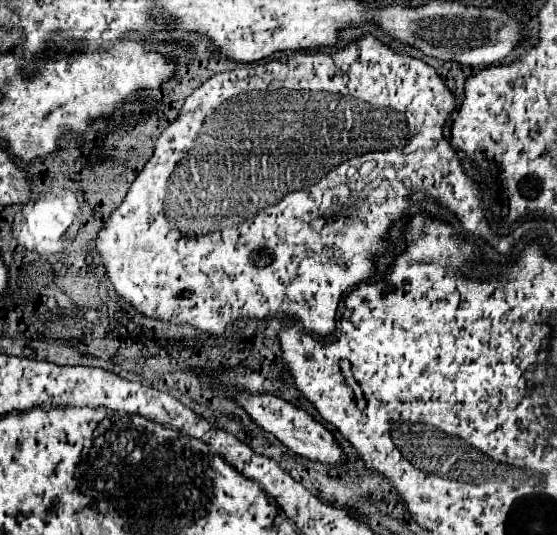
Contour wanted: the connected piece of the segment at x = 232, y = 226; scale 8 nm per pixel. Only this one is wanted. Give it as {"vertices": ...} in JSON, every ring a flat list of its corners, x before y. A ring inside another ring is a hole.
{"vertices":[[366,34,362,40,350,44,344,50,334,52,334,54,282,56,282,58,272,60,262,66,240,66,230,72,214,74,210,80,206,80,200,88,196,88,186,98,182,114,178,116,176,122,172,122,162,132,162,136,156,142,154,156,148,160,144,170,138,174,138,178,130,186,120,208,112,214,112,218,100,230,96,248,98,248,100,256,104,258,108,278,114,284,116,292,126,302,130,302,140,314,150,316,150,318,160,318,164,322,172,322,172,324,188,322,190,326,196,326,204,332,222,334,226,330,226,326,232,326,232,322,240,320,242,316,262,322,266,314,284,312,284,314,296,316,302,322,302,326,306,328,306,332,312,330,320,336,326,336,326,334,334,332,334,326,336,326,334,316,336,316,340,296,350,286,356,286,356,284,368,280,374,274,374,258,384,256,386,250,390,248,390,244,384,240,384,236,386,236,388,228,396,220,402,218,404,210,408,210,410,196,436,198,444,208,452,210,458,216,464,230,488,240,498,252,510,254,510,250,519,236,498,235,490,230,488,220,484,216,484,208,482,208,480,186,462,170,462,162,460,162,456,150,450,146,450,142,442,134,442,128,454,110,456,110,456,98,432,66,428,66,426,62,422,62,418,58,392,52,388,46,380,44,372,34],[364,162,372,162,374,164,372,178,382,180,382,200,360,200,360,204,358,204,358,202,352,202,354,190,346,190,346,184,354,182,354,186,356,186,356,176,348,178,348,170,350,168,360,170,360,166],[336,186,342,188,340,198,334,194,328,194,328,190,336,188],[319,210,330,210,330,214,328,214,330,220,326,220,324,216,318,218]]}

